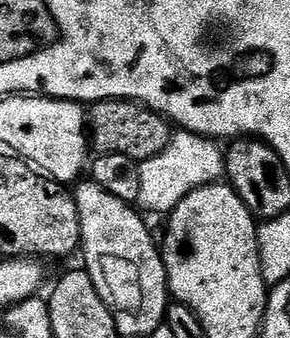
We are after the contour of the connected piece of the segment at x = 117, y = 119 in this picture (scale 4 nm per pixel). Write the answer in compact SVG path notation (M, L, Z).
M96 101L85 117L89 145L96 154L116 153L136 163L149 160L170 143L173 129L164 118L152 114L132 101Z

